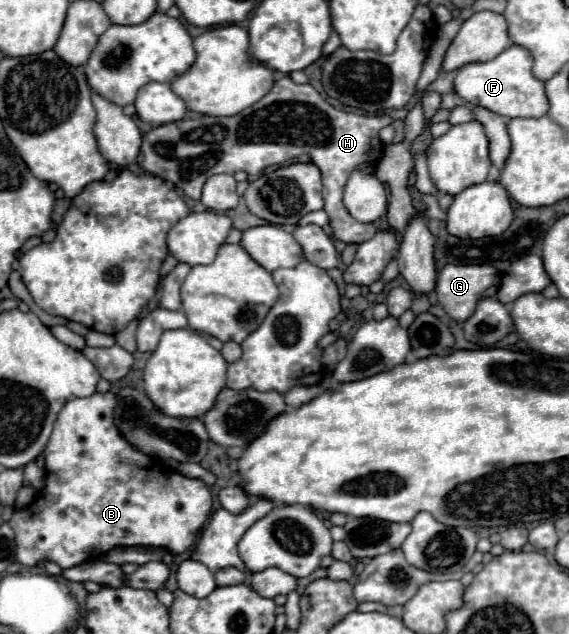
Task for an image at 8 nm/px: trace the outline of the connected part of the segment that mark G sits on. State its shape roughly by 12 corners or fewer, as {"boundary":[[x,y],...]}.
{"boundary":[[448,264],[436,298],[464,322],[478,300],[496,294],[500,272],[488,264]]}

